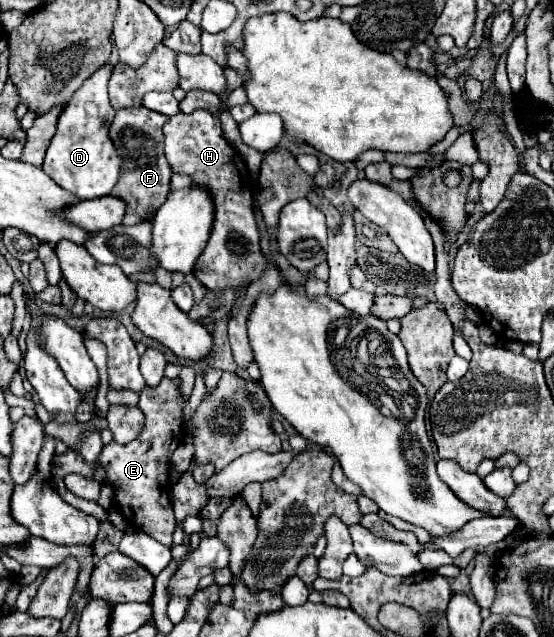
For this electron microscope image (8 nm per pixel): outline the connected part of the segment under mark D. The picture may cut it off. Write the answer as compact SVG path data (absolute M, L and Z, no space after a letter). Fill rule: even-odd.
M104 65L100 71L90 75L80 91L70 99L66 109L58 119L58 131L50 141L42 169L66 191L74 193L80 199L96 199L110 195L118 183L120 169L124 165L116 147L108 137L110 123L114 119L114 109L108 101L108 79L110 67Z

